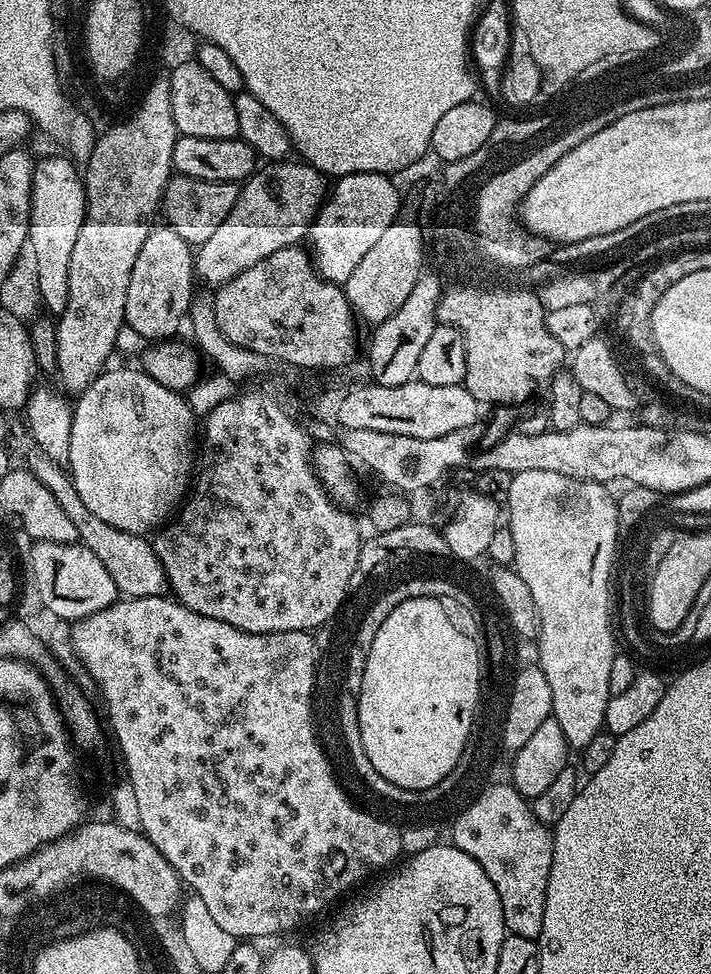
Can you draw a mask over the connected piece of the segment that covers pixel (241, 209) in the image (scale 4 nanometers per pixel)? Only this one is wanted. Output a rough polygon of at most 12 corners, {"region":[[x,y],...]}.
{"region":[[274,162],[195,249],[219,286],[305,239],[328,186]]}

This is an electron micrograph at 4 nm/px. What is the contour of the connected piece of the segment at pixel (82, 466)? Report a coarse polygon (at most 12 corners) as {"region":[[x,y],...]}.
{"region":[[143,370],[72,409],[86,510],[148,534],[194,472],[197,417]]}

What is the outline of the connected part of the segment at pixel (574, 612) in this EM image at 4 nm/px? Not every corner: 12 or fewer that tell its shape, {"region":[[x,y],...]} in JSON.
{"region":[[515,473],[516,572],[569,749],[604,728],[617,497]]}

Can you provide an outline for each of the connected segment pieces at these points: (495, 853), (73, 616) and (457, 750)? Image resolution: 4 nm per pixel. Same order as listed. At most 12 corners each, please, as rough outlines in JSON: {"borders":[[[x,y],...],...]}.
{"borders":[[[517,788],[450,824],[494,882],[511,935],[536,940],[552,833]],[[82,543],[28,552],[40,600],[75,622],[115,604],[114,578]],[[439,599],[374,635],[357,712],[382,778],[450,774],[481,670]]]}

